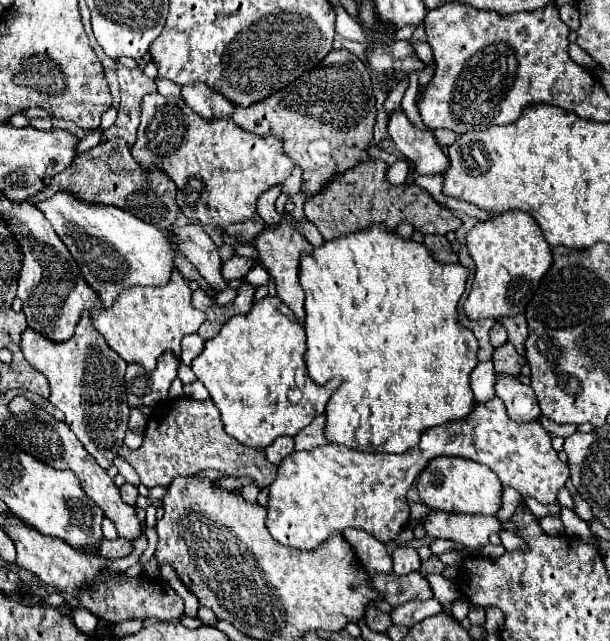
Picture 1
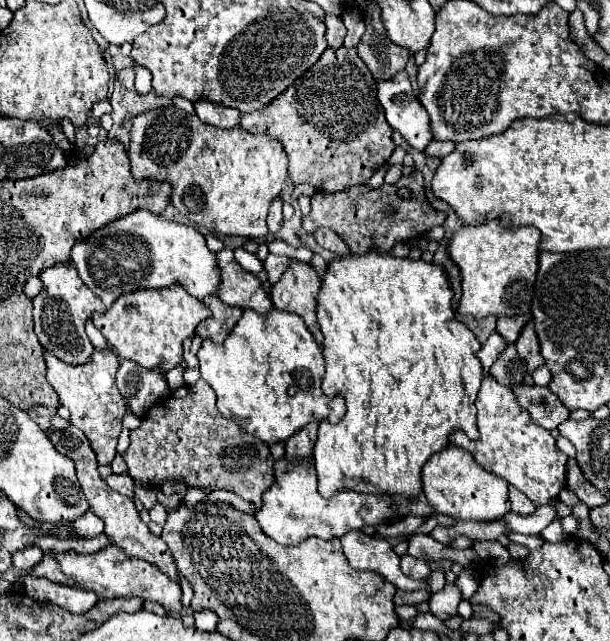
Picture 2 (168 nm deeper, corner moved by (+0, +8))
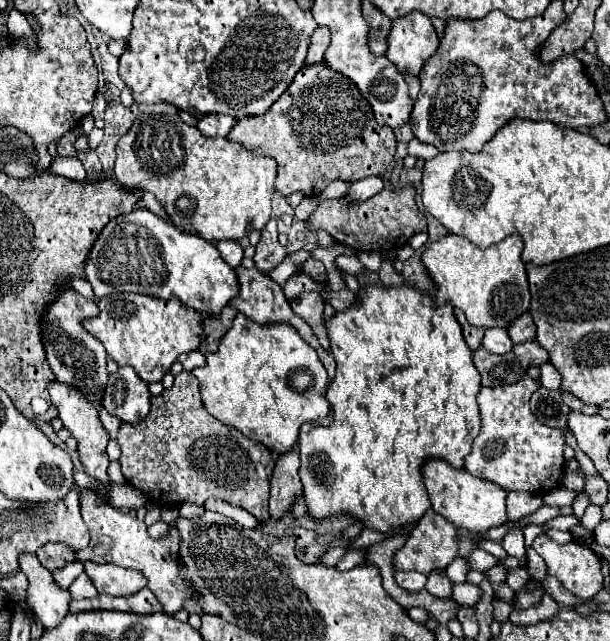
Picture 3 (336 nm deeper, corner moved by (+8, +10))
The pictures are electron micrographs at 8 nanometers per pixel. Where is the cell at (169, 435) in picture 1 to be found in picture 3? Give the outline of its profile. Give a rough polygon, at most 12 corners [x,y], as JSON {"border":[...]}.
{"border":[[192,373],[118,433],[152,503],[216,497],[268,521],[272,453]]}

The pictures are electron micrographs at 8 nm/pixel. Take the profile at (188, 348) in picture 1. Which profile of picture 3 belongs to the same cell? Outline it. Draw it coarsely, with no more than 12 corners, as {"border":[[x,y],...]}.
{"border":[[198,349],[180,355],[184,371],[204,365],[204,355]]}

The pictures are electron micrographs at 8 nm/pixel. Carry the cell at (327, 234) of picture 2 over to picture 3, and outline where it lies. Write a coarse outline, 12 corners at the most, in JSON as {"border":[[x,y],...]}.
{"border":[[338,255],[336,265],[350,275],[364,271],[356,255]]}

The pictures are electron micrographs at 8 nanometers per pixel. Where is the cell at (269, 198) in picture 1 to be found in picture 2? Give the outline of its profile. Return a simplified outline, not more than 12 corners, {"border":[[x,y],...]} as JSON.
{"border":[[272,201],[268,213],[268,233],[276,235],[282,227],[282,201]]}

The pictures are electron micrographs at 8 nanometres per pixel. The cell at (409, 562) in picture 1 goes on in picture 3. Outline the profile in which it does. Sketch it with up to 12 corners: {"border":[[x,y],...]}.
{"border":[[396,571],[394,579],[406,591],[420,591],[426,575]]}

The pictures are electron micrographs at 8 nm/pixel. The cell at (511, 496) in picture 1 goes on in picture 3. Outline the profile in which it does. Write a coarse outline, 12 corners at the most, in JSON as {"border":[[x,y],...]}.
{"border":[[510,491],[508,519],[518,521],[542,507],[532,493]]}

